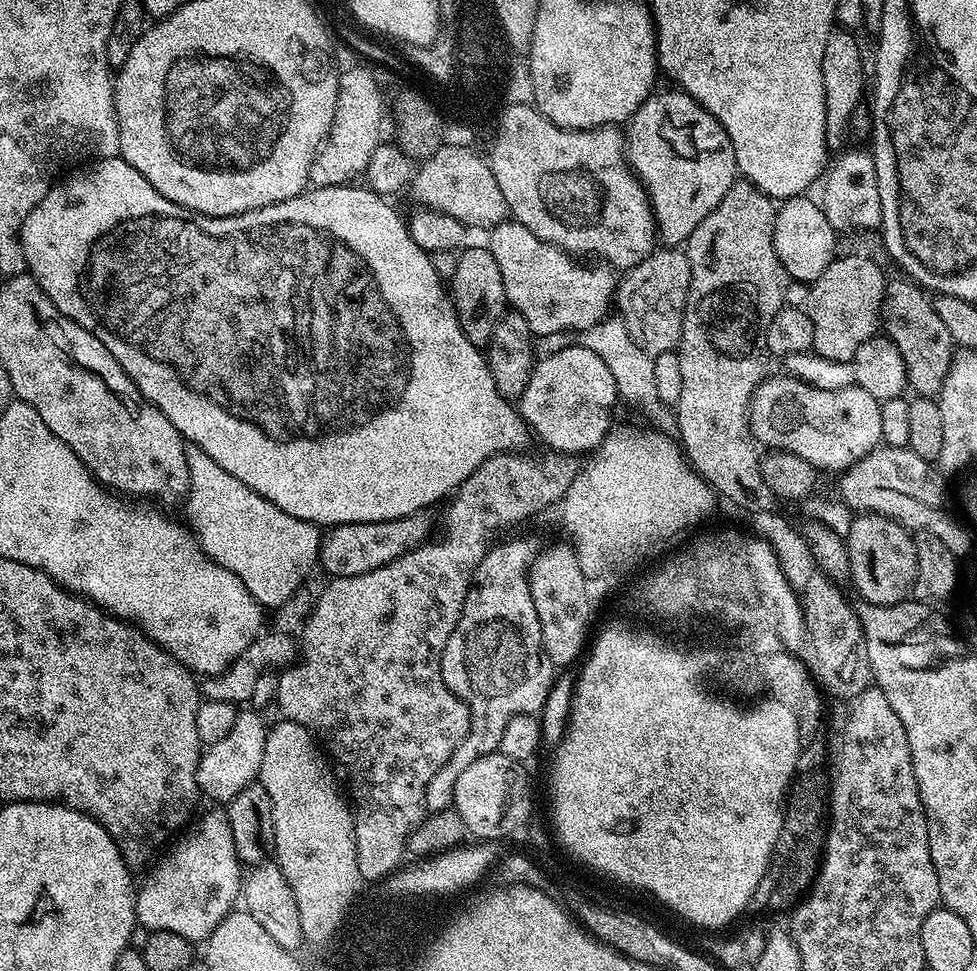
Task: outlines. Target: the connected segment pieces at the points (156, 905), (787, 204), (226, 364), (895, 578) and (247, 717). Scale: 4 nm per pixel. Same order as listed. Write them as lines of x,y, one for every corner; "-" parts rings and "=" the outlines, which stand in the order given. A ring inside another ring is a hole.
227,811
208,812
198,820
159,857
144,885
139,885
136,919
153,932
173,932
193,942
204,942
241,899
242,865
236,856
=
801,194
783,201
776,209
776,225
774,226
774,246
782,266
793,280
811,282
817,280
830,266
837,255
837,229
828,221
828,213
811,200
811,195
=
119,158
95,161
88,170
89,172
81,180
72,180
69,184
57,183
53,186
42,198
42,202
38,202
35,210
24,220
24,224
20,227
19,238
24,249
24,262
27,271
36,279
38,286
42,286
42,290
50,298
50,302
54,302
54,306
59,312
66,314
66,318
78,322
78,326
82,326
90,334
94,334
94,338
98,338
98,342
102,342
102,346
106,346
106,350
110,350
112,357
122,366
124,373
132,379
134,386
142,393
145,400
149,400
158,410
162,410
162,414
166,414
166,418
170,418
170,422
189,445
201,448
206,454
210,454
210,458
214,458
214,462
218,462
218,466
222,466
222,470
232,472
236,478
246,482
246,486
250,486
255,492
278,505
279,508
286,510
296,518
309,520
317,526
397,520
402,516
410,515
411,512
427,509
429,507
427,504
432,504
435,500
442,499
441,501
443,501
445,499
444,492
451,493
462,481
470,478
470,474
474,474
474,470
478,470
478,466
482,466
482,462
486,462
501,450
510,450
515,447
514,426
516,420
518,424
517,409
513,405
511,408
508,405
511,403
496,389
496,383
492,378
492,371
488,368
485,353
474,347
466,338
464,331
460,329
460,323
452,308
449,293
439,274
434,270
431,255
423,252
416,245
414,238
408,233
405,217
400,217
388,205
391,203
385,197
377,196
367,186
359,186
360,188
316,186
311,191
305,190
289,200
283,200
265,208
255,208
254,211
243,212
240,216
204,216
200,212
192,212
189,208
178,206
162,194
158,194
158,190
154,190
154,186
150,186
150,182
146,182
146,178
142,178
142,174
138,174
138,170
134,170
134,166
130,166
=
860,514
846,532
848,546
848,570
850,581
860,591
860,600
870,604
897,604
913,591
916,578
916,546
909,529
899,520
875,514
=
240,710
236,713
234,726
218,738
218,742
207,745
203,749
198,770
196,771
196,787
212,800
227,802
235,798
247,784
253,783
259,777
263,762
263,750
266,748
269,725
259,711

